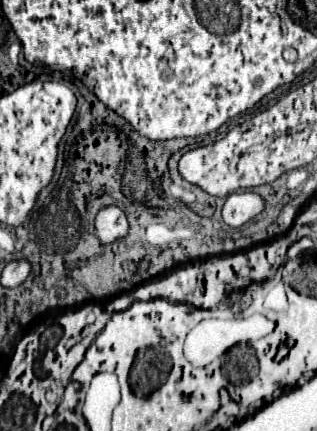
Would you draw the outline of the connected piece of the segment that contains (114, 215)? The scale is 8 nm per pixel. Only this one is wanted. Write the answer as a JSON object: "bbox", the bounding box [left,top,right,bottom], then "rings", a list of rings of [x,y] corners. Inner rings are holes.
{"bbox":[96,207,130,243],"rings":[[[106,207],[96,215],[96,235],[102,243],[114,243],[126,237],[130,231],[128,217],[118,207]]]}

